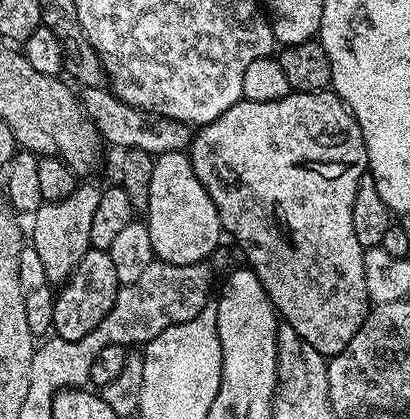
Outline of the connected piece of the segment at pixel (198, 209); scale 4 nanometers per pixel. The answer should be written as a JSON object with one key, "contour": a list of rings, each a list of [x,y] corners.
{"contour":[[[187,152],[162,153],[155,158],[146,224],[153,254],[166,263],[198,265],[207,262],[207,257],[215,251],[222,238],[220,216],[206,187],[202,187],[198,175],[194,175],[192,159]]]}

